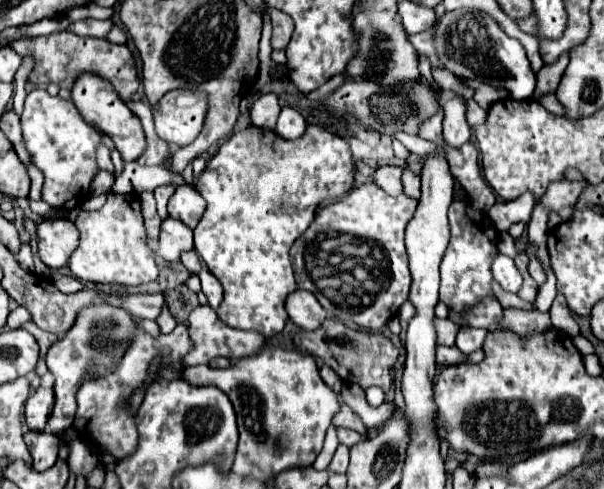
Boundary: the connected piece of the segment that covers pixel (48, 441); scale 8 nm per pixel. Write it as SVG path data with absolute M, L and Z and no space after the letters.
M29 431L25 433L25 443L33 457L33 467L37 471L45 471L55 465L57 451L59 451L59 439L53 433L47 431Z

